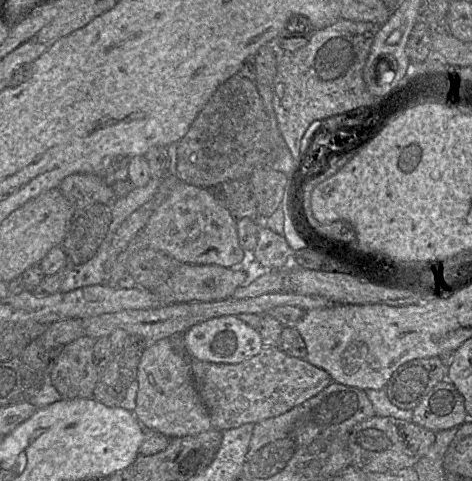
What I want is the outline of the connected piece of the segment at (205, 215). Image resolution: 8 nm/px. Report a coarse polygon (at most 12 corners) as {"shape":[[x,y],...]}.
{"shape":[[179,182],[150,216],[148,248],[237,268],[237,220]]}

